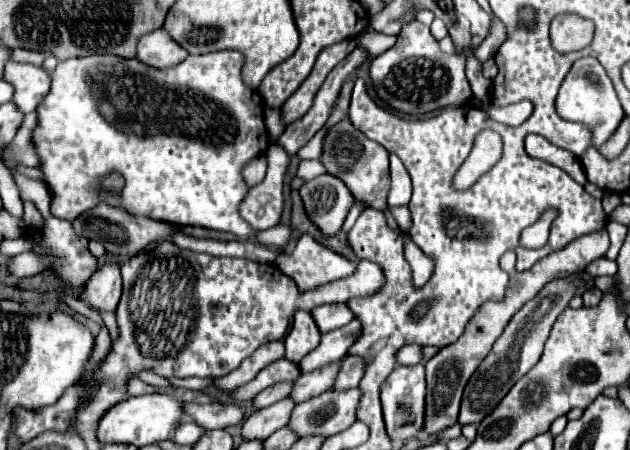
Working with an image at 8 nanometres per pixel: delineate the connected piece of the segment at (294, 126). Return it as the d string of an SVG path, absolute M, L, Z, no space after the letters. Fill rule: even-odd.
M356 48L354 52L350 52L324 80L324 84L320 86L320 90L314 96L314 102L310 106L310 110L298 118L296 122L288 124L284 128L284 132L274 140L270 138L270 144L278 144L282 146L288 154L296 154L328 120L330 110L338 98L338 92L344 84L344 80L348 78L348 74L352 74L366 58L366 52L362 48Z

